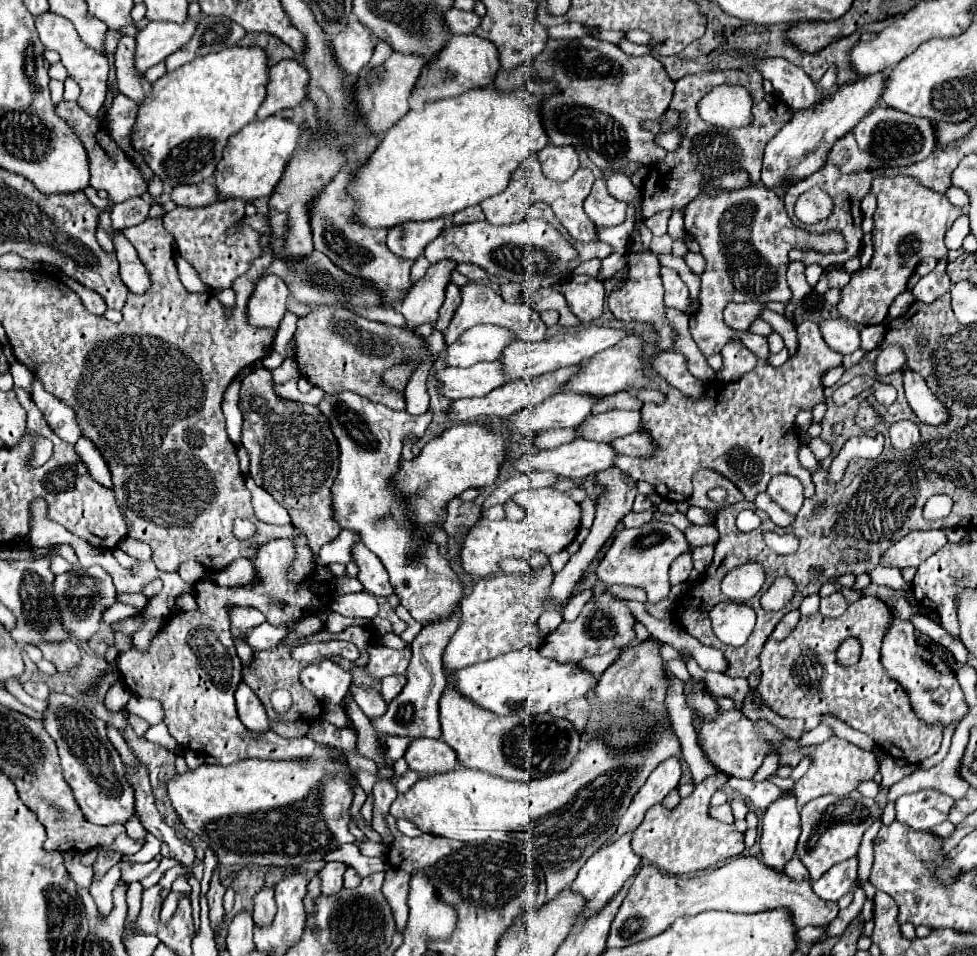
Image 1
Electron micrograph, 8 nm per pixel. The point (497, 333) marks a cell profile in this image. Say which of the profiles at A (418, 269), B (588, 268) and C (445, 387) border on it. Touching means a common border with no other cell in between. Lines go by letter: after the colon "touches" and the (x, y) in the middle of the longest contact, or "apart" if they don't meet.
A: apart
B: apart
C: touches (473, 364)

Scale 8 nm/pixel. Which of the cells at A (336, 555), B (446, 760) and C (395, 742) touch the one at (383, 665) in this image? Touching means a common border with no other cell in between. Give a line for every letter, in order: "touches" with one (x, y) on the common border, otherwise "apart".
A: apart
B: apart
C: apart

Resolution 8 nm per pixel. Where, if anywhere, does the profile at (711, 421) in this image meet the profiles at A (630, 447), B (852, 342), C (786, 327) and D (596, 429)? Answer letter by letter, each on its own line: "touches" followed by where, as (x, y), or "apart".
A: touches (642, 457)
B: touches (825, 341)
C: touches (798, 341)
D: touches (640, 420)

